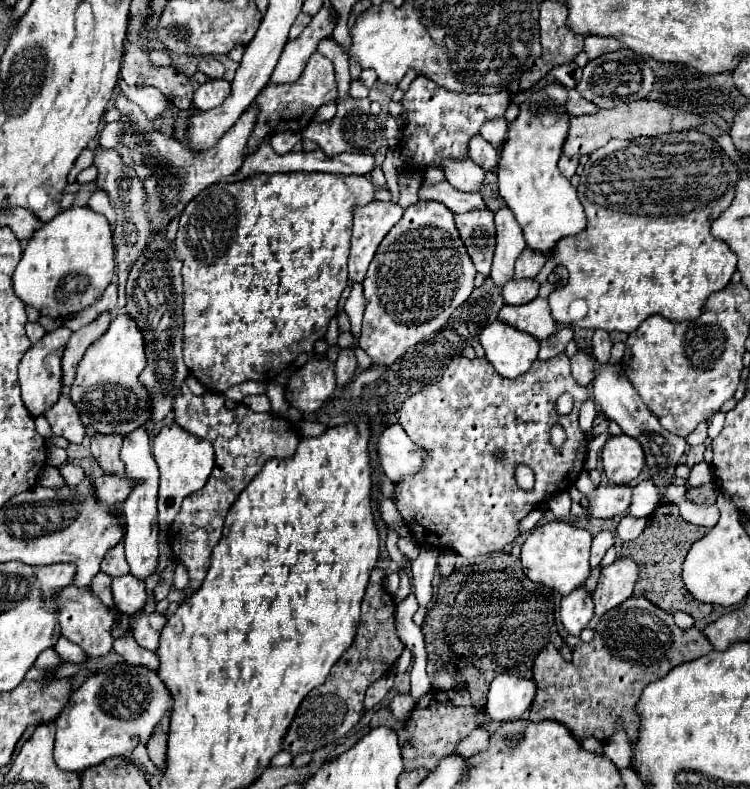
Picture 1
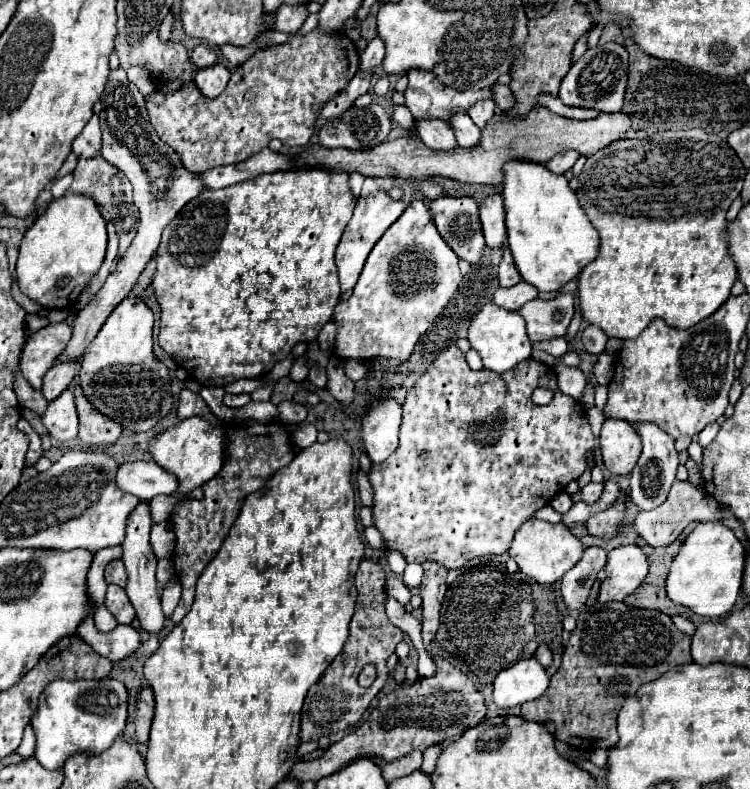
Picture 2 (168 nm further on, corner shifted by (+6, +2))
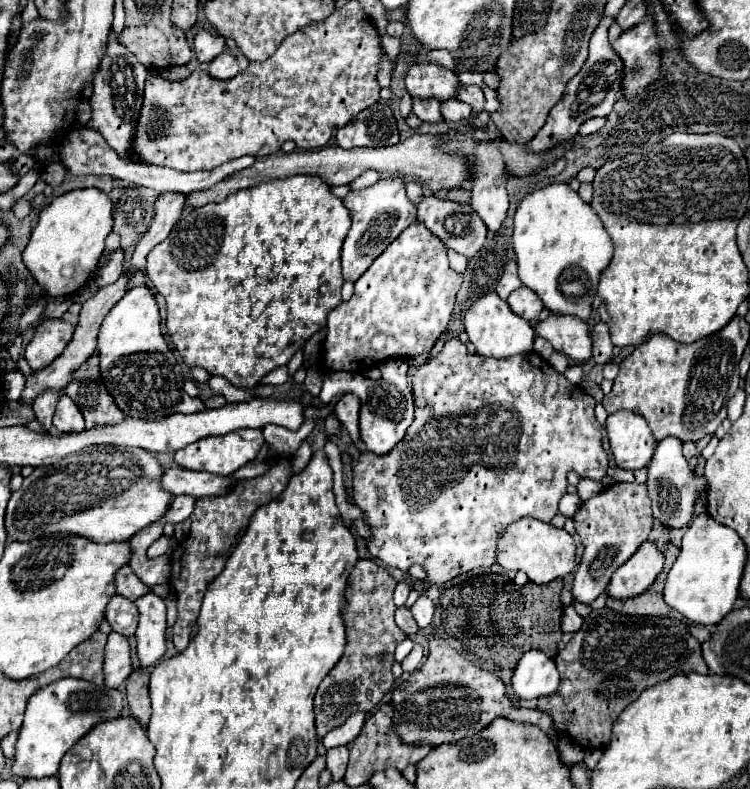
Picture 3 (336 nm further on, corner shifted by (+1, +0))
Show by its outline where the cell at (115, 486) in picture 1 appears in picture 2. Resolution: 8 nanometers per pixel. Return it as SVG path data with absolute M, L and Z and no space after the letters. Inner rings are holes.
M127 462L117 472L117 486L149 502L159 494L173 494L177 490L177 478L157 462Z

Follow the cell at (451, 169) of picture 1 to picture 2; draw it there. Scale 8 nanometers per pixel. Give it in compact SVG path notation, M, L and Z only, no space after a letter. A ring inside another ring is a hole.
M419 120L415 122L415 128L419 138L425 140L425 144L433 150L449 150L457 146L453 130L449 124L445 124L445 120Z

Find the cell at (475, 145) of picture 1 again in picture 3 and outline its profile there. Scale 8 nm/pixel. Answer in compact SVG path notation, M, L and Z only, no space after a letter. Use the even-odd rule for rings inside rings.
M454 100L454 102L442 102L442 116L448 124L460 124L464 120L468 120L472 116L472 110L470 106L466 106L464 102L460 100Z

